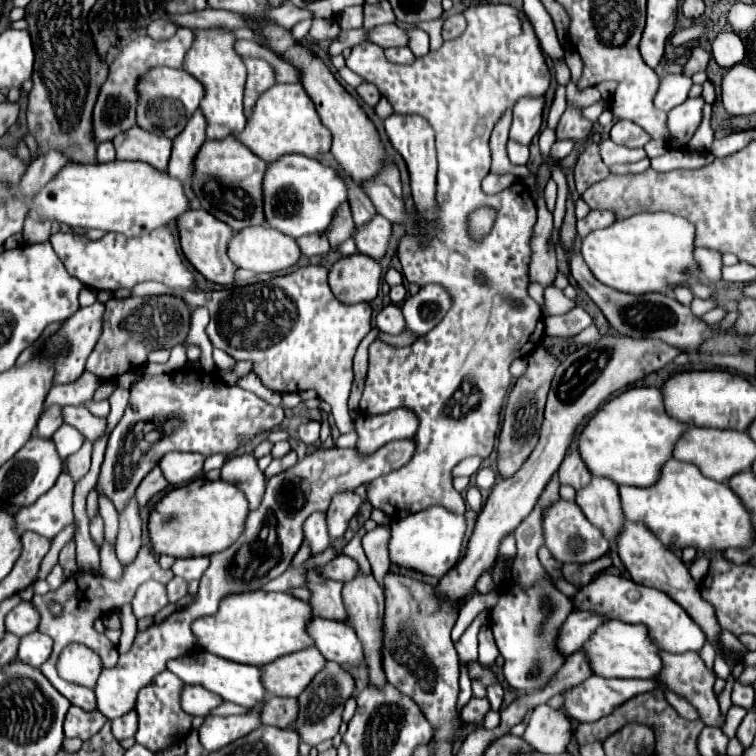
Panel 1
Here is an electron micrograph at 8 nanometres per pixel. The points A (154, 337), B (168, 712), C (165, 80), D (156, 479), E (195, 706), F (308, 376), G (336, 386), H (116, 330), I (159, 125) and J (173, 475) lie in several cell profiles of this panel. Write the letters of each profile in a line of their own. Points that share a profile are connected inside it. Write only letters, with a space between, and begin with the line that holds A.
A H
B
C I
D
E
F G
J

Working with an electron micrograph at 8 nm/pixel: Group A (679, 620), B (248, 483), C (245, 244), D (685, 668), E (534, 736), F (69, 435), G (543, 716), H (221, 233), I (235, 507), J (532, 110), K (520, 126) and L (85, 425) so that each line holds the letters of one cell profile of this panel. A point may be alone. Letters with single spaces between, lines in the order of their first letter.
A
B
C
D
E G
F
H
I
J K
L

